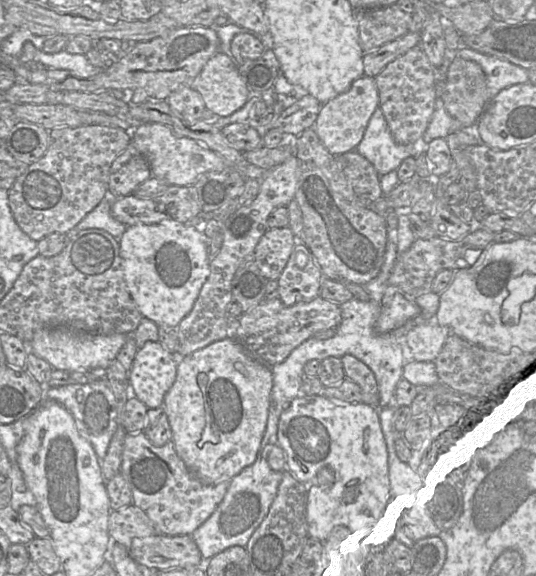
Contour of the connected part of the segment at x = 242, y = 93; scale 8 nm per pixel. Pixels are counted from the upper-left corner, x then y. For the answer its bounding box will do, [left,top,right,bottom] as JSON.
[191,51,249,117]

